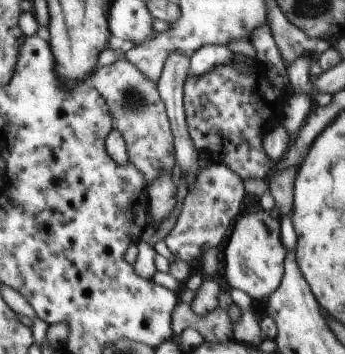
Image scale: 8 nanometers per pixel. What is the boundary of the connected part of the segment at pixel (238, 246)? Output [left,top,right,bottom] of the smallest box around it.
[225,210,286,299]

